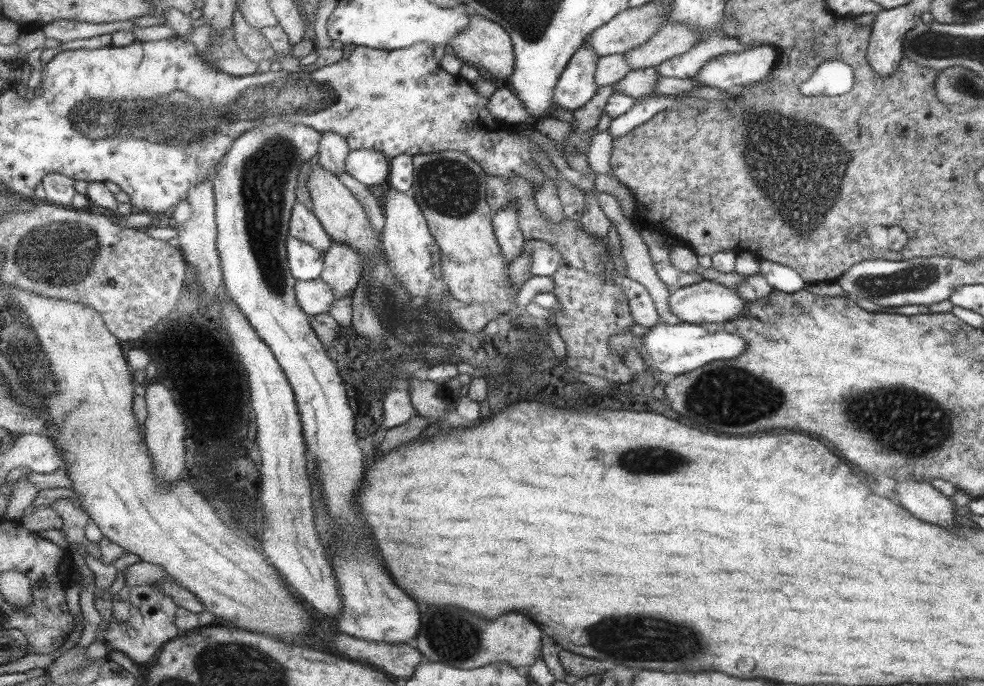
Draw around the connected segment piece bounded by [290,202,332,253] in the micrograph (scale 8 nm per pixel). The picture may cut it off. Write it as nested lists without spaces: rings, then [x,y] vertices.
[[[300,202],[294,204],[293,214],[290,214],[290,235],[310,243],[310,246],[324,253],[332,244],[332,239],[326,234],[318,217]]]

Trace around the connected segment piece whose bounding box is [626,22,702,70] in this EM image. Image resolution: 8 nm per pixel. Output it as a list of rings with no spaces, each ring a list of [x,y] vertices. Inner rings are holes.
[[[664,23],[652,39],[626,52],[626,60],[633,70],[656,68],[664,61],[690,51],[700,39],[700,32],[688,24]]]

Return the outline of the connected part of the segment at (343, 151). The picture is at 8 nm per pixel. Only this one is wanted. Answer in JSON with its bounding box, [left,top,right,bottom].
[318,131,350,175]

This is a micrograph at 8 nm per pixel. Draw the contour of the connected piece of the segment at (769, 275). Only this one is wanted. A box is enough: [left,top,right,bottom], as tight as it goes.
[761,260,805,294]

